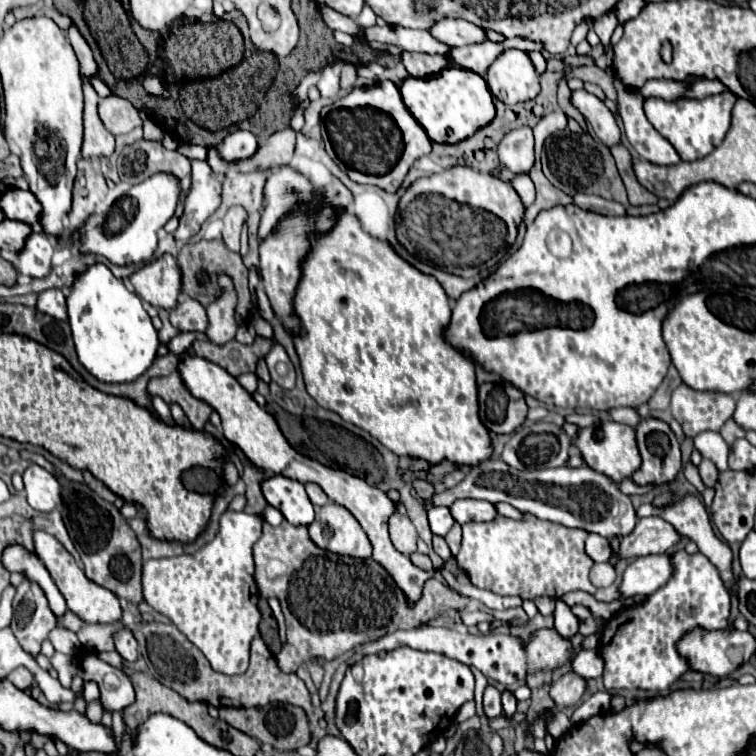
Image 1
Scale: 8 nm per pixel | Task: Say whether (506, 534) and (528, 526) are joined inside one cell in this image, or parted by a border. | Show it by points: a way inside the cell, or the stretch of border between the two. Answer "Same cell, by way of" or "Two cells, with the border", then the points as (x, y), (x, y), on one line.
Same cell, by way of (517, 533)

